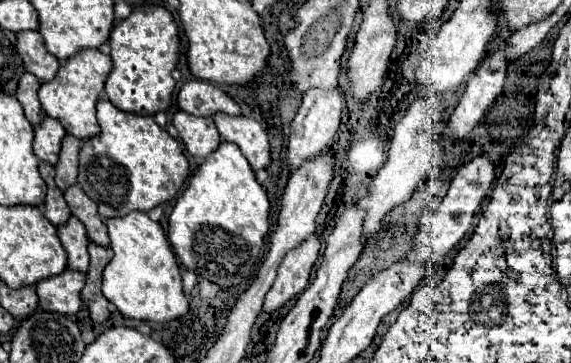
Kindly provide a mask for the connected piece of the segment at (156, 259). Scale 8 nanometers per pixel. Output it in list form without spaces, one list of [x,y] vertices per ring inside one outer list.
[[[131,212],[125,218],[107,220],[107,228],[115,256],[103,270],[105,298],[113,302],[123,316],[135,320],[171,322],[185,316],[189,302],[183,294],[179,264],[161,224],[153,222],[145,212]]]

